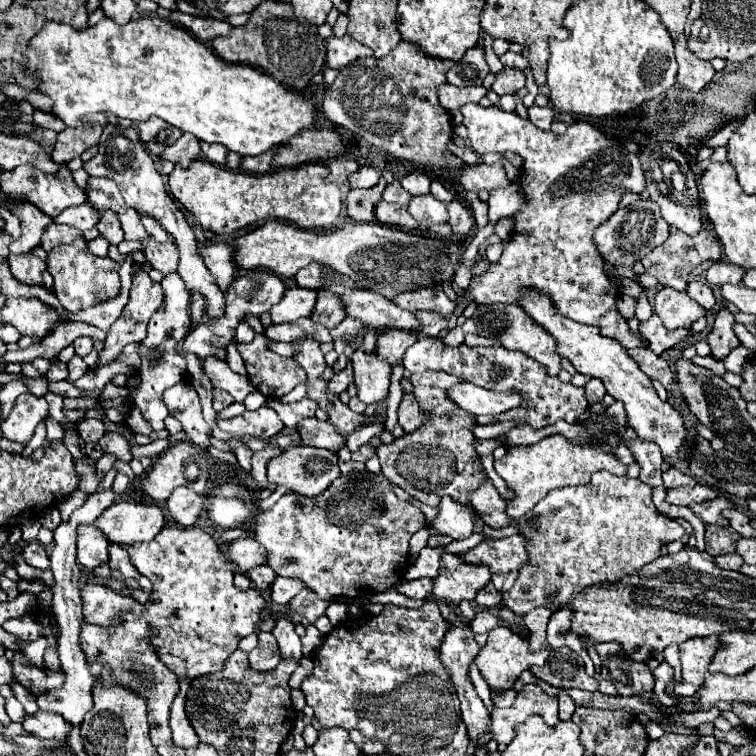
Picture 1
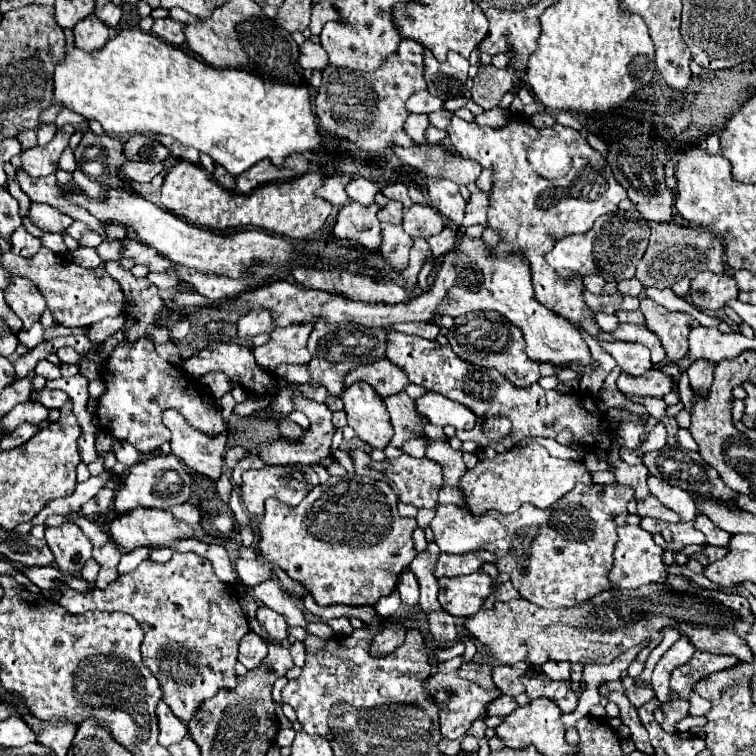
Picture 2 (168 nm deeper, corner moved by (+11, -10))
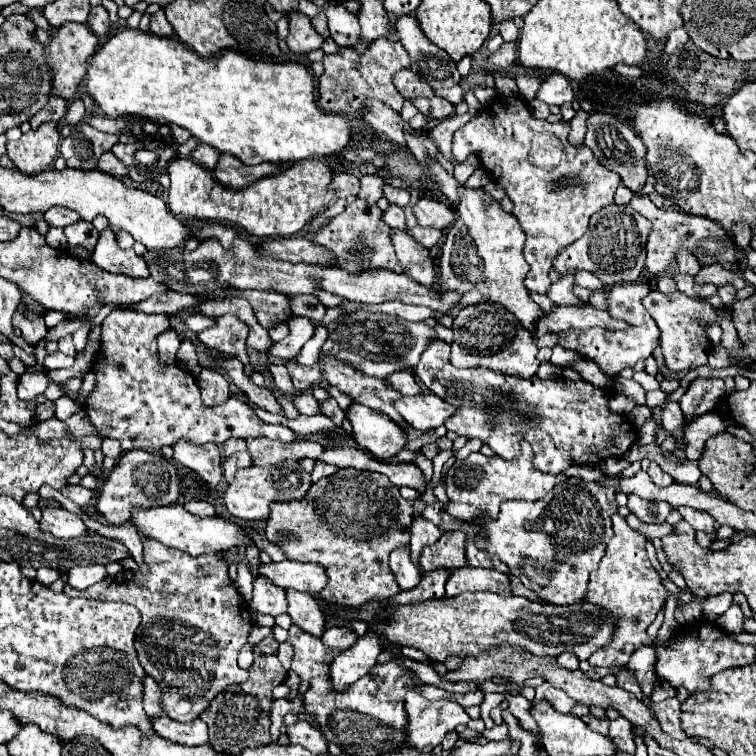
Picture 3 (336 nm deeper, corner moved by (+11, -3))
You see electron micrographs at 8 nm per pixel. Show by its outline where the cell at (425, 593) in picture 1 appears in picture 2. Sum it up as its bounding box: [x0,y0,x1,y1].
[397,571,419,607]

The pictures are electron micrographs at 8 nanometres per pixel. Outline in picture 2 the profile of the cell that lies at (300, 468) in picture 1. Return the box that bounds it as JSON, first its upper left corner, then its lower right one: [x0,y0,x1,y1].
[239,467,319,517]

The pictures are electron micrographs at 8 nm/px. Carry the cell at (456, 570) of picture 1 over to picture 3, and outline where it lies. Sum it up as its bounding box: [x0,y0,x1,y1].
[445,568,511,596]

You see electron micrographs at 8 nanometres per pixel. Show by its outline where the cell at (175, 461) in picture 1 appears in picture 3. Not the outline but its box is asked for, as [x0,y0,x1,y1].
[97,452,181,526]

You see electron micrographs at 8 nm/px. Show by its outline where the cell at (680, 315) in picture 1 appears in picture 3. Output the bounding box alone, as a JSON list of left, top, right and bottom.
[643,290,717,372]

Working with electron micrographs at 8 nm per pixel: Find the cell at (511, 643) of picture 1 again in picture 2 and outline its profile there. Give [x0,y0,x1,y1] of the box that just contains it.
[425,671,501,739]

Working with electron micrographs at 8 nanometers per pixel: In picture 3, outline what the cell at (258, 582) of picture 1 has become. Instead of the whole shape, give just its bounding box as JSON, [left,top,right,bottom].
[285,588,325,636]

